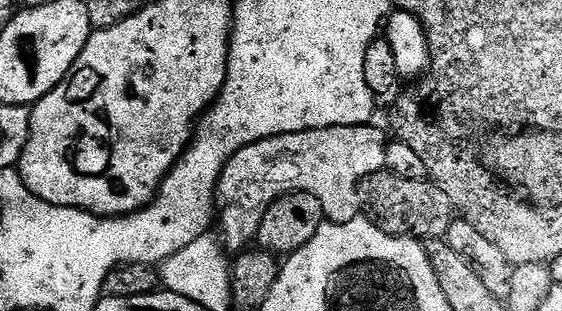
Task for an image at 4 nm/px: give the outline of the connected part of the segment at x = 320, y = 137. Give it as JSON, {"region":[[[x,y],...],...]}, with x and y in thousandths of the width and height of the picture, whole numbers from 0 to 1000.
{"region":[[[667,402],[649,408],[578,408],[511,434],[486,434],[456,453],[427,492],[420,492],[399,531],[384,617],[384,704],[395,717],[393,778],[404,810],[429,814],[459,765],[463,711],[491,643],[521,614],[546,614],[569,646],[580,704],[591,717],[610,717],[639,701],[637,598],[644,576],[681,547],[687,531],[687,463],[690,437]]]}

